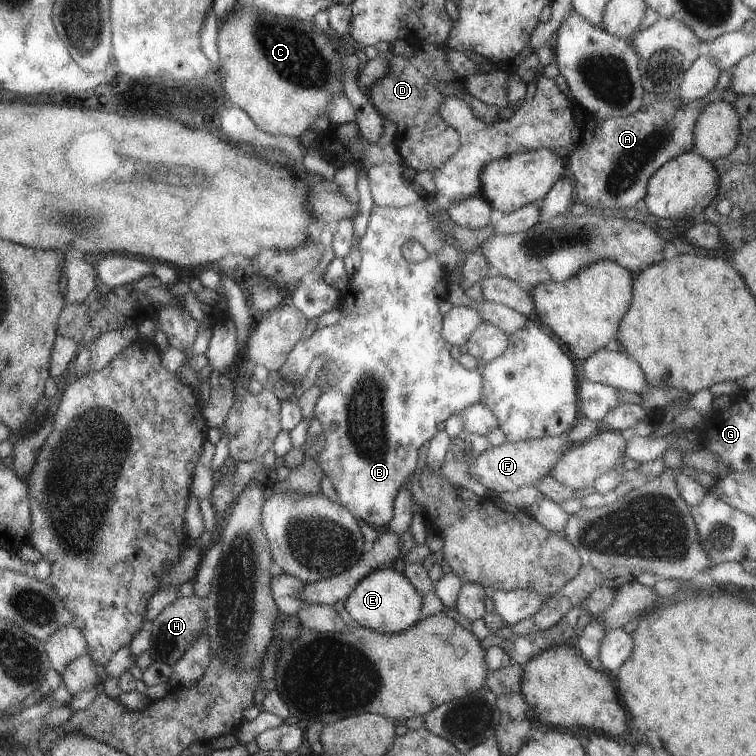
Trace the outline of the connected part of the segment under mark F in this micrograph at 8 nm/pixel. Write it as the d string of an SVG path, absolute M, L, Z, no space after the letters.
M564 436L542 437L528 440L509 442L505 440L499 446L491 446L477 456L468 468L471 480L479 482L484 488L495 493L513 492L521 486L535 485L541 476L549 475L553 462L565 450L572 448L571 443Z

